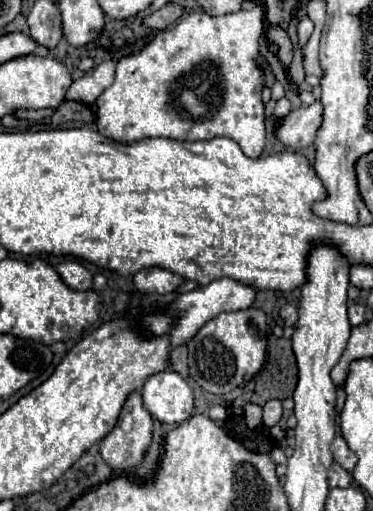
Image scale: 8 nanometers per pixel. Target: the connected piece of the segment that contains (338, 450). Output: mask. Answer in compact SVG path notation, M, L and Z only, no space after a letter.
M337 435L337 437L333 439L331 453L333 453L335 461L337 461L343 469L347 469L347 471L353 471L353 467L357 465L357 455L347 447L347 443L345 443L345 439L343 439L341 435Z

